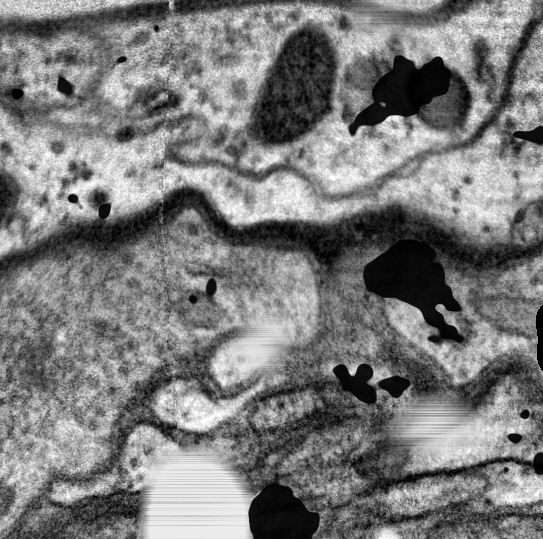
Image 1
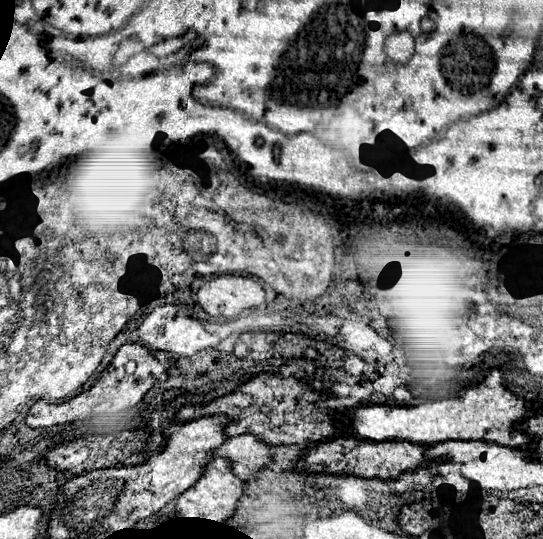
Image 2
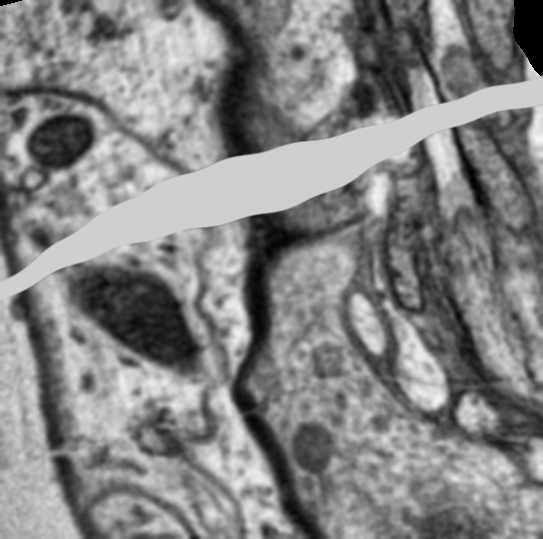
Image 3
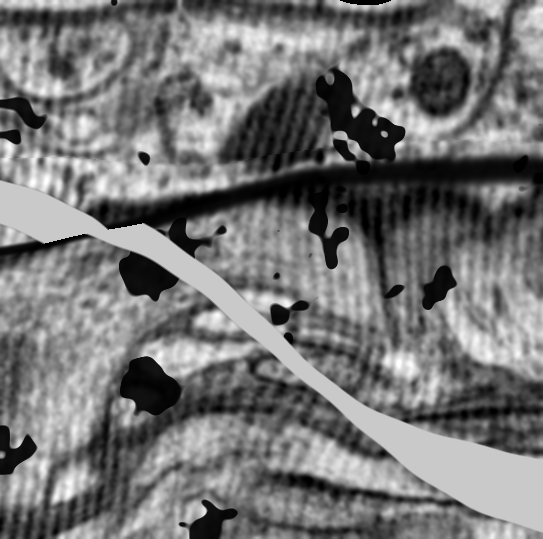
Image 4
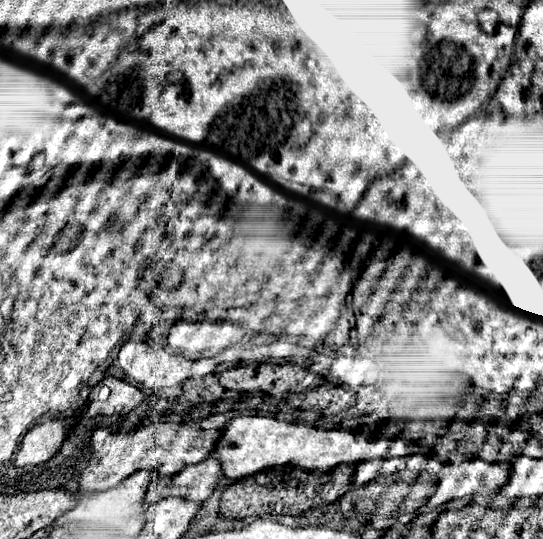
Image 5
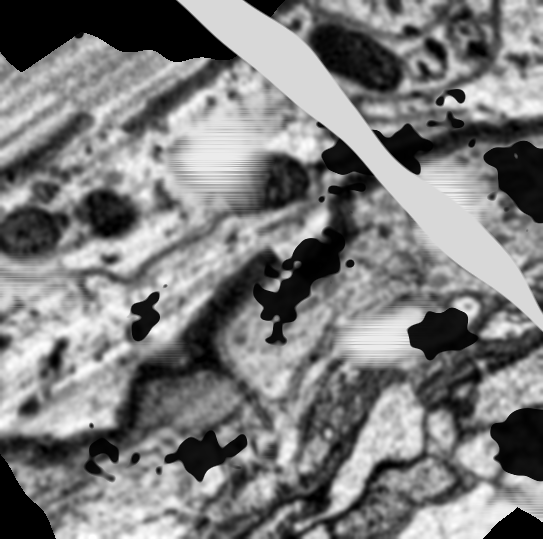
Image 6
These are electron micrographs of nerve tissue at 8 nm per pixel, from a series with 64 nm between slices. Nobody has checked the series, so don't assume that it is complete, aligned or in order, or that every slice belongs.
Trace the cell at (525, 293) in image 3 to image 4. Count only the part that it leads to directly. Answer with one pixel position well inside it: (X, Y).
(223, 482)

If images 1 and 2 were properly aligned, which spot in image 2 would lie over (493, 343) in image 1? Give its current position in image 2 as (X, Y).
(494, 328)

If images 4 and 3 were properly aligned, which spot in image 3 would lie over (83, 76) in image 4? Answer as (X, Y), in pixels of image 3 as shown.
(166, 529)

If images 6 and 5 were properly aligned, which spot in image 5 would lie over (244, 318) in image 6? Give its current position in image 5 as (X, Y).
(306, 262)

